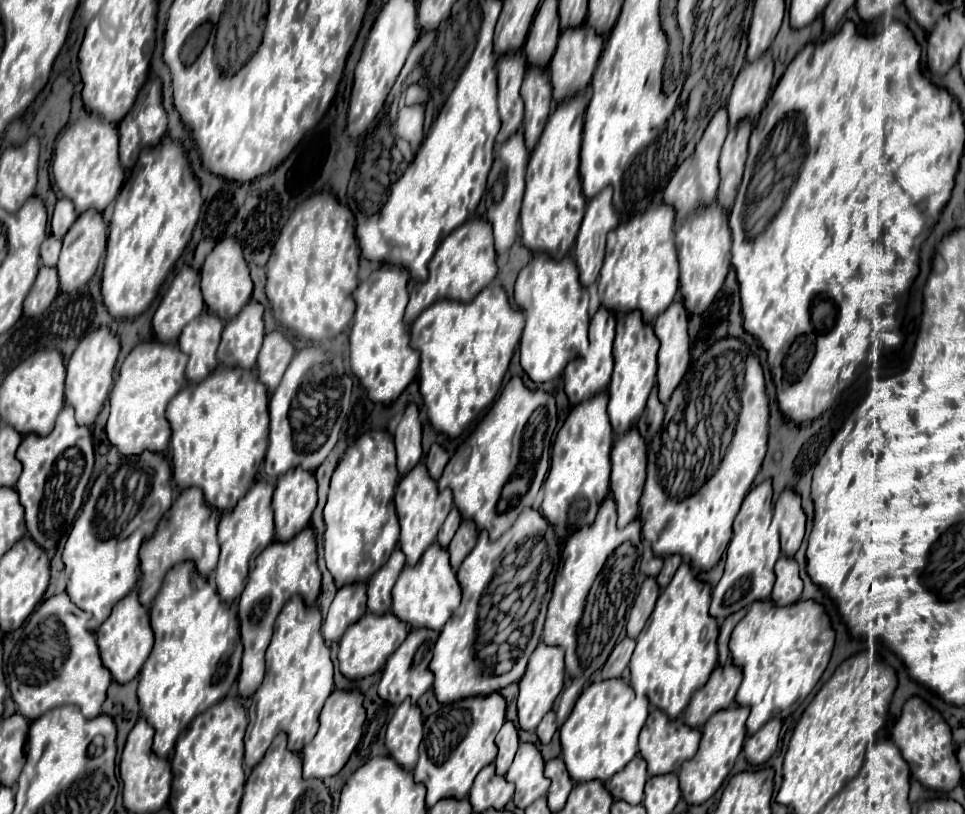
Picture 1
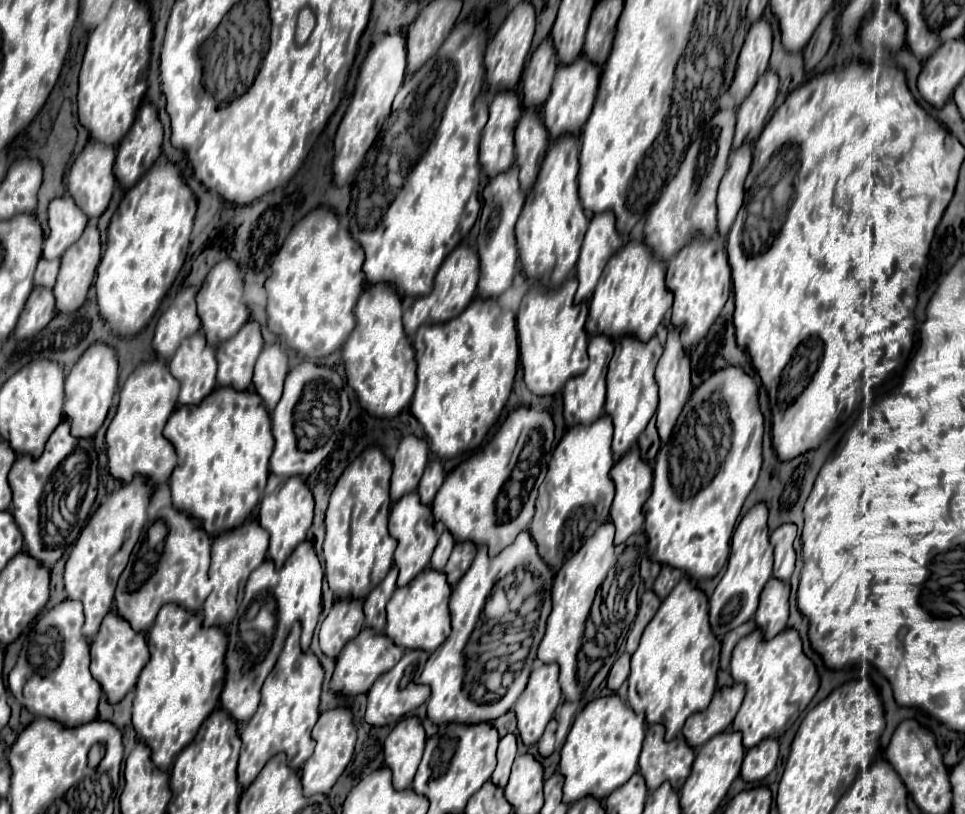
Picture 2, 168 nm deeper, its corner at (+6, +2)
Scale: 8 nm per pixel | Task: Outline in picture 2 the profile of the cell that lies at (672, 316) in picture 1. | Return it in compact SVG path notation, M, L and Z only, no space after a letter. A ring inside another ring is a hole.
M670 327L668 329L668 337L664 343L664 353L656 365L656 383L660 387L658 397L658 433L662 441L668 441L672 427L680 415L680 409L684 405L684 401L690 395L690 359L688 353L684 351L680 337L678 337L678 329Z

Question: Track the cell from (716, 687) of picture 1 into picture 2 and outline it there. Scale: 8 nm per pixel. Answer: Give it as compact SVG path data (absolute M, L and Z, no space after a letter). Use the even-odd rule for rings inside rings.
M734 683L732 687L716 687L708 709L698 711L686 719L682 735L690 747L704 745L710 737L732 725L732 719L742 703L744 689L746 687L742 687L742 683Z

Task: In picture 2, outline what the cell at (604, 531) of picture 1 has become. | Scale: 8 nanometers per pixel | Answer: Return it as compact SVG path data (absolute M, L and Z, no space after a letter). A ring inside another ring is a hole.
M610 521L602 523L596 533L584 541L584 545L558 569L552 585L552 609L546 621L546 635L538 647L538 659L544 663L558 663L560 665L560 685L566 701L580 699L580 683L576 675L576 657L578 649L582 647L582 633L584 623L590 613L594 595L602 581L606 579L608 571L616 565L618 547L614 543L614 525Z

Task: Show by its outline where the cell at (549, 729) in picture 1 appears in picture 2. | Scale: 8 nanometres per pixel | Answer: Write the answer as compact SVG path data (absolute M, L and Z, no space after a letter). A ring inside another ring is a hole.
M552 719L552 721L546 725L546 731L544 731L542 739L538 741L540 755L550 755L550 753L554 751L554 733L556 733L556 721Z

